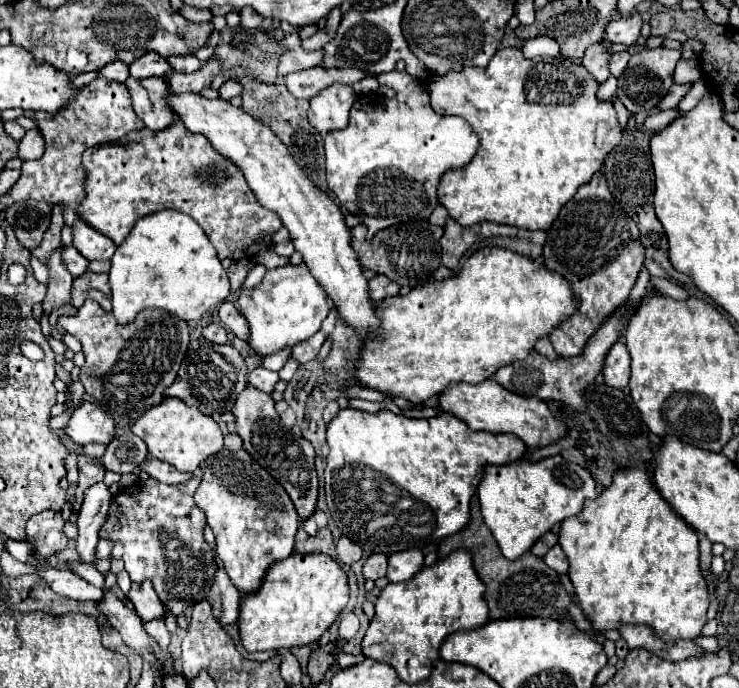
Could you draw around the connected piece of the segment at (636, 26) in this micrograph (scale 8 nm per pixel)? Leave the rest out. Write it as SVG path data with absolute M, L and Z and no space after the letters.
M632 13L630 17L616 17L606 25L604 39L630 47L638 41L640 27L642 27L642 17L638 13Z

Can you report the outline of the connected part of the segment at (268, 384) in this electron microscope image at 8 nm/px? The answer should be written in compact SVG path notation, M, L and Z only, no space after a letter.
M258 367L254 369L250 375L248 375L248 383L264 393L272 393L274 391L274 385L278 383L278 373L274 371L268 371L264 367Z

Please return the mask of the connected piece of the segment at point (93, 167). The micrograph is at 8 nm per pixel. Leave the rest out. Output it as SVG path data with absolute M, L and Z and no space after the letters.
M176 119L170 127L162 131L142 129L142 135L144 135L142 141L112 143L112 145L86 149L82 157L82 167L86 175L84 177L86 197L80 201L80 209L76 211L80 219L84 219L90 227L98 229L106 237L110 237L116 245L120 245L140 217L164 209L174 209L188 213L204 229L204 233L216 247L220 259L254 257L270 247L272 235L282 227L282 221L272 211L264 209L258 203L254 191L248 187L244 179L244 173L232 161L220 155L206 141L206 137L190 133L180 119Z

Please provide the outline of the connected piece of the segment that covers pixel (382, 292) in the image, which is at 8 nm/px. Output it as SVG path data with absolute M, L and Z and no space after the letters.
M374 275L370 281L368 281L368 285L370 285L370 301L376 305L376 303L380 303L384 297L388 297L388 295L396 295L398 293L398 285L396 283L392 283L386 275Z

